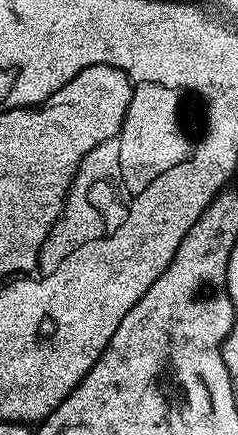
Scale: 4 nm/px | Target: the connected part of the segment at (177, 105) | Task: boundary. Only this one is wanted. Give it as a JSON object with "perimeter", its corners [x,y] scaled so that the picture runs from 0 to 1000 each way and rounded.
{"perimeter":[[[571,179],[571,189],[580,189],[580,216],[538,262],[529,313],[513,317],[513,395],[529,414],[580,405],[605,418],[605,405],[672,395],[681,382],[731,372],[748,359],[756,359],[756,382],[815,372],[840,336],[857,331],[882,303],[882,280],[874,280],[882,248],[857,221],[807,202],[697,198],[655,184],[605,184],[605,179],[597,184]]]}

